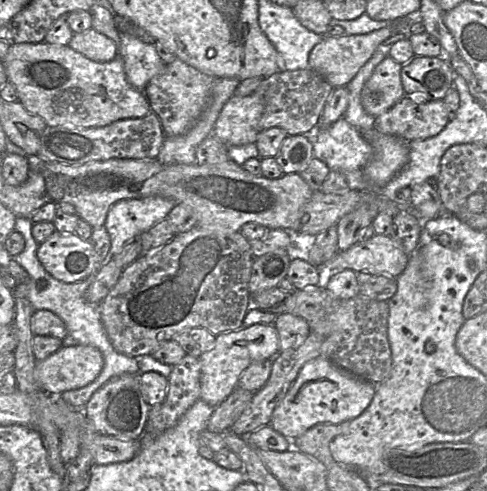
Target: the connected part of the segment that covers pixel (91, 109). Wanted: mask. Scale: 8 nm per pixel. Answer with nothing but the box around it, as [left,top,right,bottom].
[2,41,151,127]

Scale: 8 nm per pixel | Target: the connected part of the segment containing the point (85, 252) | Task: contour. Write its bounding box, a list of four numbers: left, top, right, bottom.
[37,231,97,283]

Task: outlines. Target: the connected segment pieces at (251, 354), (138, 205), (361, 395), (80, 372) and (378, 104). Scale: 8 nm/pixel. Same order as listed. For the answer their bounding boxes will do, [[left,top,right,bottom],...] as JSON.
[[199,324,279,407],[104,196,175,260],[270,356,376,442],[34,345,104,396],[361,55,406,118]]

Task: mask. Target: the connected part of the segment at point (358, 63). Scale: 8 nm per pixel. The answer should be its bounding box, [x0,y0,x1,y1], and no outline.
[309,26,402,89]

